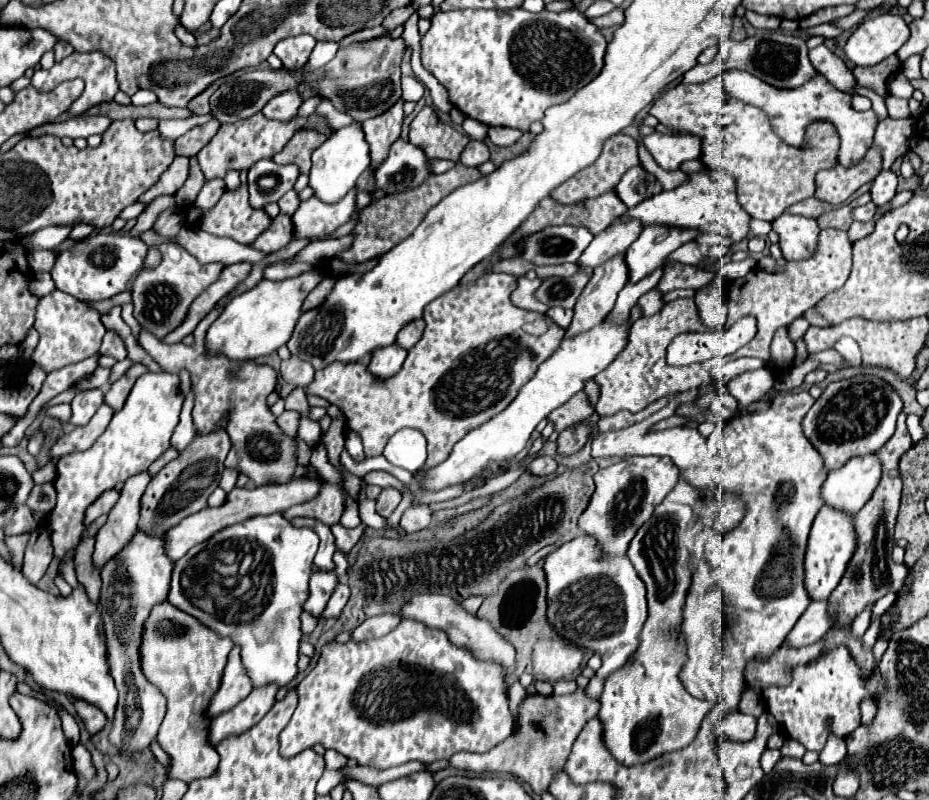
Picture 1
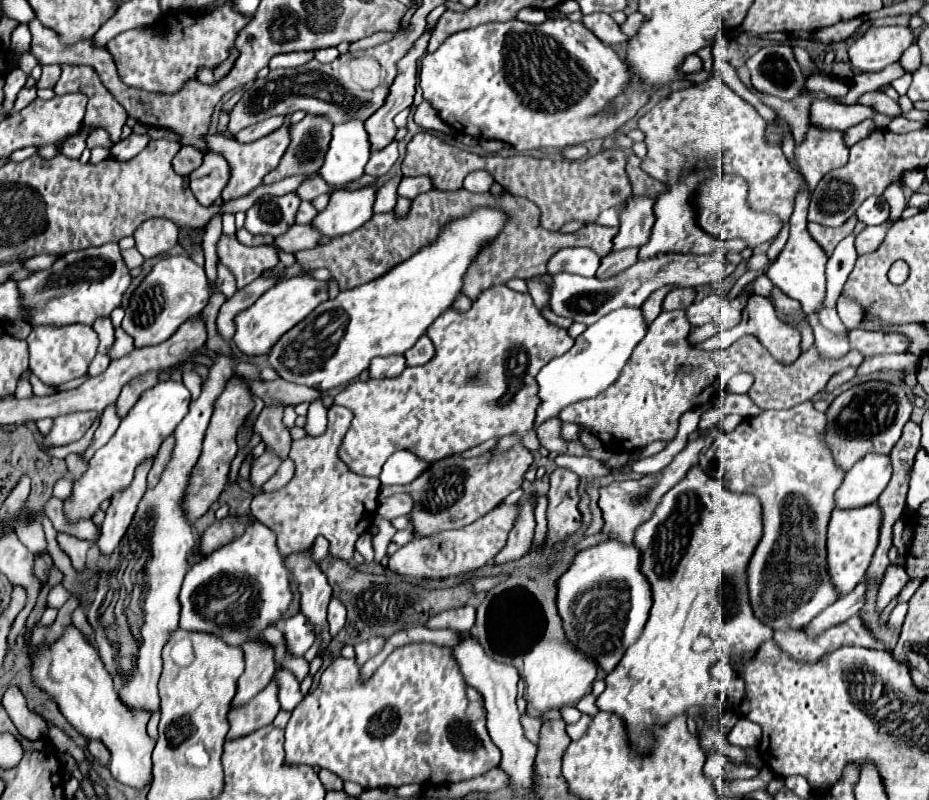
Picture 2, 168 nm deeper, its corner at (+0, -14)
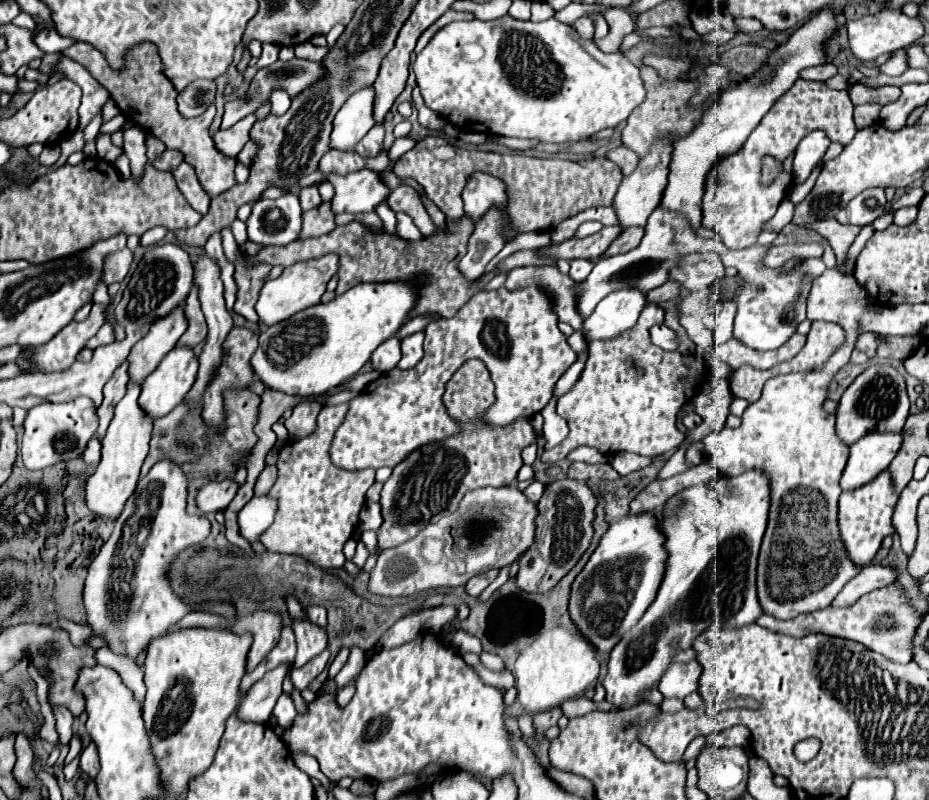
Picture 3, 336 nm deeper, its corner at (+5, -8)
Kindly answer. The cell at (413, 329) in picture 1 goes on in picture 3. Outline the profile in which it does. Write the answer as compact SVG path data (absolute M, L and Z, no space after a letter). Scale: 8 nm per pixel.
M416 332L412 336L406 336L402 340L402 358L396 364L396 368L400 368L400 370L414 368L418 364L418 360L422 358L422 342L424 342L424 332Z

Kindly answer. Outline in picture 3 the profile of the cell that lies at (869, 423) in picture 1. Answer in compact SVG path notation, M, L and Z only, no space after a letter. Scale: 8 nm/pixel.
M886 364L868 366L842 394L836 412L836 432L848 446L862 438L866 432L900 432L910 412L910 400L906 394L906 380L894 368Z

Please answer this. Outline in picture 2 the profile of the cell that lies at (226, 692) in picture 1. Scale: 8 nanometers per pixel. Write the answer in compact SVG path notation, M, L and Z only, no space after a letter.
M247 642L241 648L245 652L245 672L237 682L237 694L231 706L243 706L247 704L247 700L255 698L255 694L259 694L267 686L267 682L271 682L271 676L275 672L273 650L265 650L257 642Z

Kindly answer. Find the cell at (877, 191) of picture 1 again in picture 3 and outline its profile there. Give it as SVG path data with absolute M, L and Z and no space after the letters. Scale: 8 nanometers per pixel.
M868 188L854 196L836 216L840 224L866 226L872 224L886 210L886 196L882 188Z

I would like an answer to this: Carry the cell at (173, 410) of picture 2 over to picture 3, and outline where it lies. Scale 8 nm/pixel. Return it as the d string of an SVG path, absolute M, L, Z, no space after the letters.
M176 346L172 348L164 360L158 364L158 368L142 382L142 392L138 398L138 404L150 418L162 418L166 416L176 404L182 402L182 398L192 388L198 374L198 356L194 354L194 348L190 346Z

